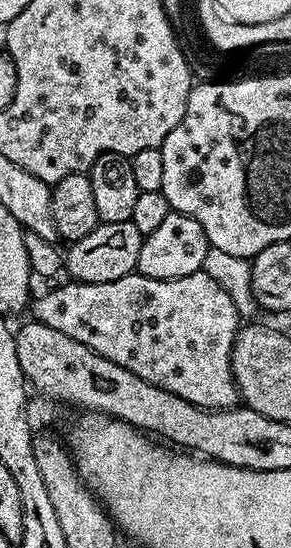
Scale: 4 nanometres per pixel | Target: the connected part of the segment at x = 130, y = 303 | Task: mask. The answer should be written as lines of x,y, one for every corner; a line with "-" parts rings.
138,271
113,279
113,283
81,283
68,280
33,301
34,320
57,331
65,331
69,339
85,343
97,355
113,359
141,379
199,405
202,409
229,409
240,400
231,370
231,352
241,328
241,318
229,291
209,279
202,271
177,279
149,279

